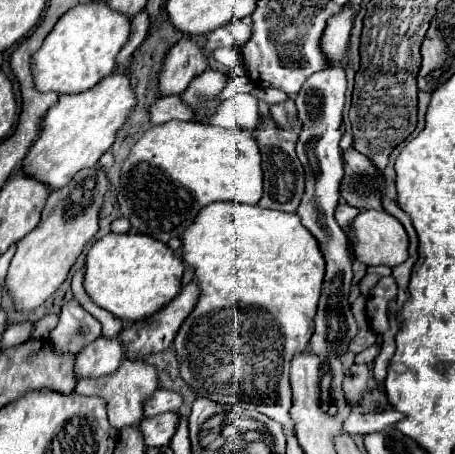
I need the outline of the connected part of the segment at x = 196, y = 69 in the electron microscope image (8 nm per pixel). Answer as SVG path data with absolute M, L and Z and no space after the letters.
M190 36L180 38L178 44L170 48L170 52L164 58L164 64L158 74L158 90L162 96L172 96L172 94L182 94L190 80L204 72L208 68L204 50L196 46L196 40Z

